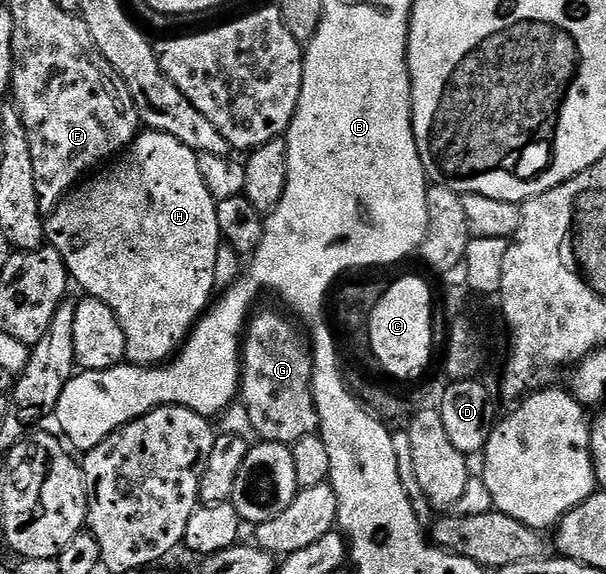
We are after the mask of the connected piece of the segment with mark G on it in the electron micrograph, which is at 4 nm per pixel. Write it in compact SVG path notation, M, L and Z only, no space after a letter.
M260 312L249 319L246 339L242 344L242 367L240 369L239 403L250 414L250 426L254 426L257 437L269 444L298 442L298 438L317 435L320 427L318 410L312 393L312 357L310 344L304 336L280 312Z

